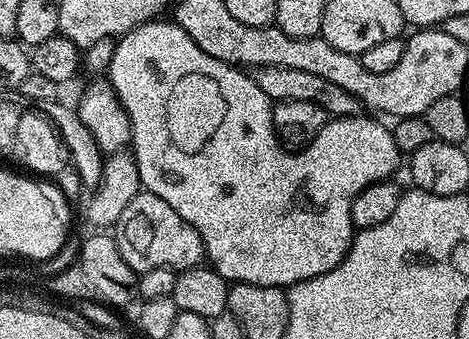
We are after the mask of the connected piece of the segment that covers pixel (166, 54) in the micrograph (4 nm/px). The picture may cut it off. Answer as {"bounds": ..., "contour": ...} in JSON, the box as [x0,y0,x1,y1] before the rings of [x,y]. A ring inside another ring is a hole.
{"bounds":[109,19,401,288],"contour":[[[165,19],[148,20],[124,36],[118,37],[109,69],[111,89],[117,94],[123,109],[127,111],[127,117],[131,123],[129,148],[137,162],[140,185],[146,191],[163,198],[181,218],[189,222],[194,230],[197,230],[201,236],[201,242],[204,243],[206,263],[214,268],[217,274],[221,274],[221,278],[225,278],[229,282],[283,288],[284,286],[300,284],[302,280],[317,278],[318,275],[333,270],[345,258],[353,239],[353,225],[351,223],[353,198],[370,184],[376,184],[378,180],[386,180],[396,175],[394,173],[395,167],[399,164],[401,153],[399,147],[393,142],[391,128],[379,121],[382,119],[372,118],[367,114],[328,119],[326,121],[328,124],[323,129],[320,127],[316,131],[310,144],[288,158],[287,168],[278,168],[281,141],[277,135],[273,101],[263,93],[261,86],[257,86],[254,79],[244,69],[233,64],[226,64],[209,54],[205,54],[205,50],[201,50],[201,46],[197,46],[197,42],[193,42],[193,38],[189,38],[189,34],[185,34],[185,30],[181,30],[179,24]]]}

